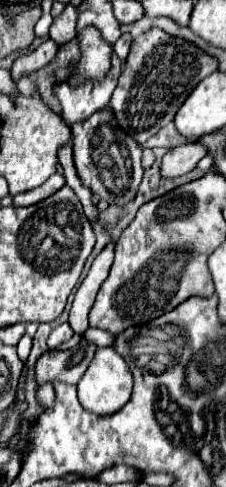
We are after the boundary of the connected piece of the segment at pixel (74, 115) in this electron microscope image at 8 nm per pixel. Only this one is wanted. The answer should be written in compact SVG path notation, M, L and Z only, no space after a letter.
M111 54L111 68L101 80L89 80L81 82L79 86L71 88L59 88L55 86L55 94L63 106L61 118L67 124L81 122L89 118L89 114L105 108L111 100L111 94L117 86L117 78L121 74L121 60Z

